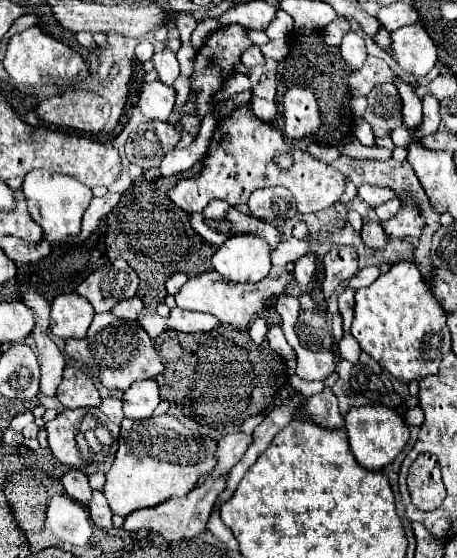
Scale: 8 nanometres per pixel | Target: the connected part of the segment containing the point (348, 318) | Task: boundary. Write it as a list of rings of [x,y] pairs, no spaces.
[[[344,289],[338,297],[338,311],[344,319],[344,331],[350,331],[350,325],[352,325],[352,317],[354,317],[354,295],[356,295],[356,289]]]

